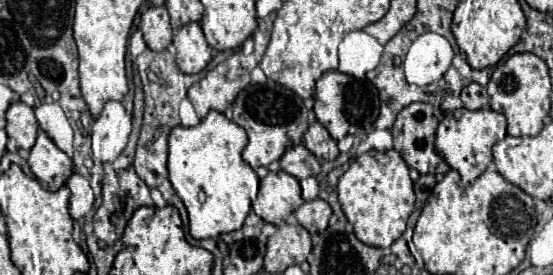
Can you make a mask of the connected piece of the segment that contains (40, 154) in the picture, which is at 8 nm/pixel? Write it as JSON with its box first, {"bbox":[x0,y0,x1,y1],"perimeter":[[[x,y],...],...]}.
{"bbox":[28,130,72,192],"perimeter":[[[42,130],[38,132],[36,144],[30,150],[28,166],[50,192],[62,188],[72,174],[72,160]]]}

